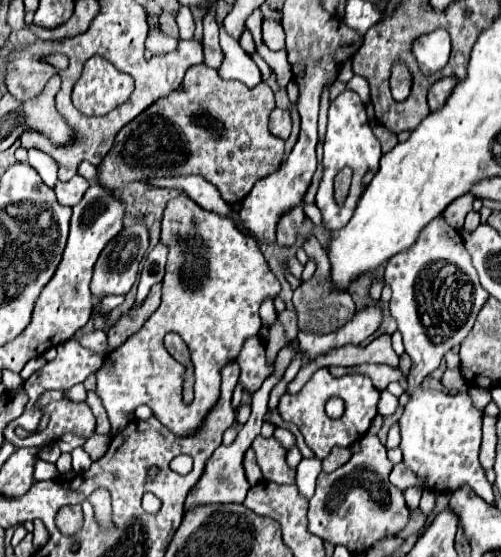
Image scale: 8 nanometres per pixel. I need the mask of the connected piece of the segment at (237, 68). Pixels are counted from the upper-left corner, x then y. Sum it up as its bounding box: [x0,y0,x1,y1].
[218,24,262,88]

